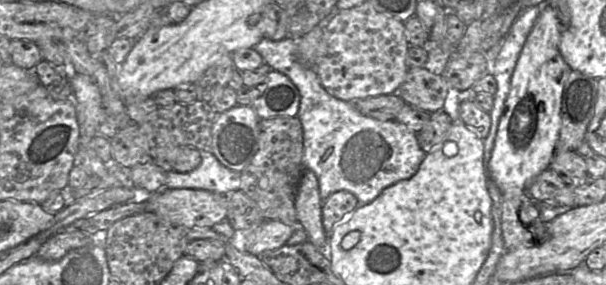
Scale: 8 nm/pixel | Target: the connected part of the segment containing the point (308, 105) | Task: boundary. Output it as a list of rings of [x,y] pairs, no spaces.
[[[286,37],[274,41],[263,38],[253,46],[272,70],[286,75],[300,93],[298,118],[303,128],[303,165],[312,170],[319,183],[322,206],[334,192],[345,190],[351,192],[359,204],[373,201],[385,188],[405,179],[411,178],[423,162],[426,153],[420,148],[416,132],[397,121],[381,121],[367,117],[358,112],[353,104],[337,99],[325,90],[314,68],[300,62],[297,57],[297,38]]]

